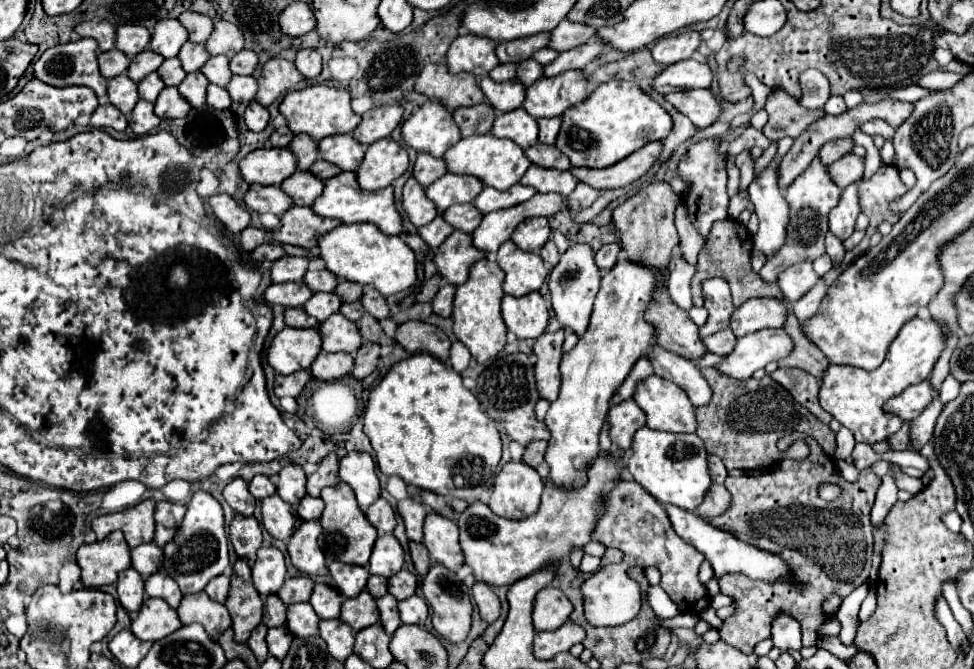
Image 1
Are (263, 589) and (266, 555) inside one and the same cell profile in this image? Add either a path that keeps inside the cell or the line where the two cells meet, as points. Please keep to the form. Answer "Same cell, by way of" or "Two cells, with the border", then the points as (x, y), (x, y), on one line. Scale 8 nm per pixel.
Same cell, by way of (263, 575), (274, 563), (276, 555)

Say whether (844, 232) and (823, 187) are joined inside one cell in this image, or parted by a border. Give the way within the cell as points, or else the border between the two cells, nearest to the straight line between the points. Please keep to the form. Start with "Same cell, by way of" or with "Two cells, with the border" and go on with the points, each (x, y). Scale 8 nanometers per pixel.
Two cells, with the border (829, 230), (829, 212), (838, 204), (838, 201), (840, 200), (843, 190)

